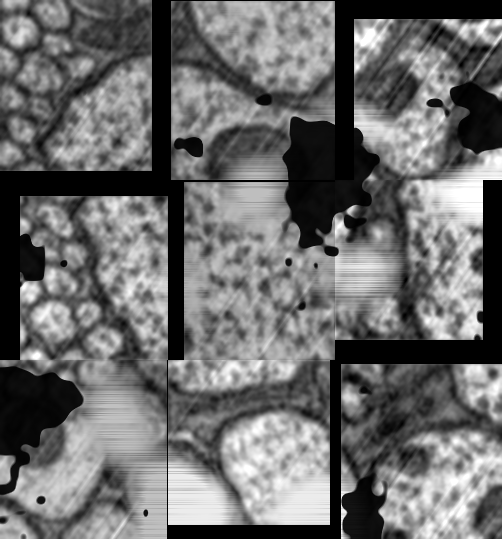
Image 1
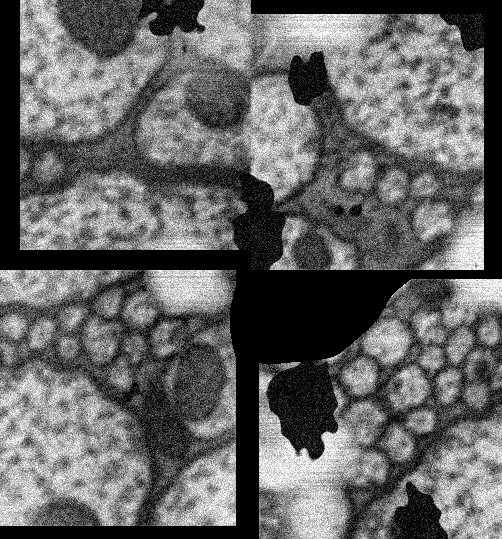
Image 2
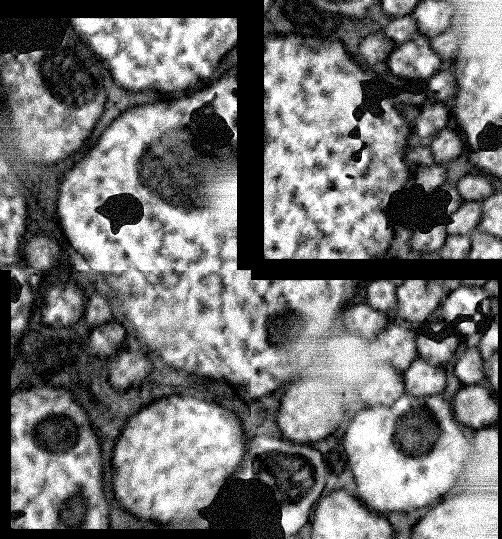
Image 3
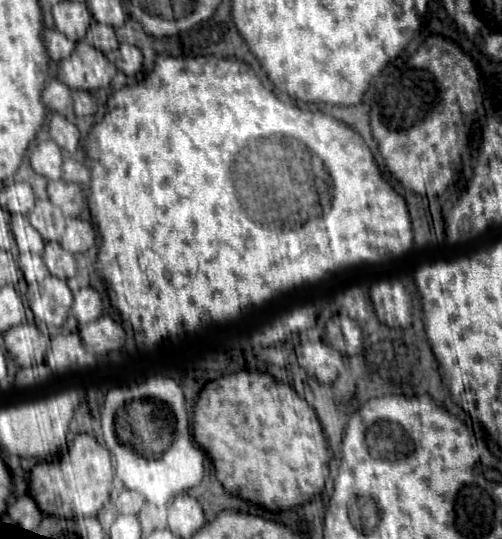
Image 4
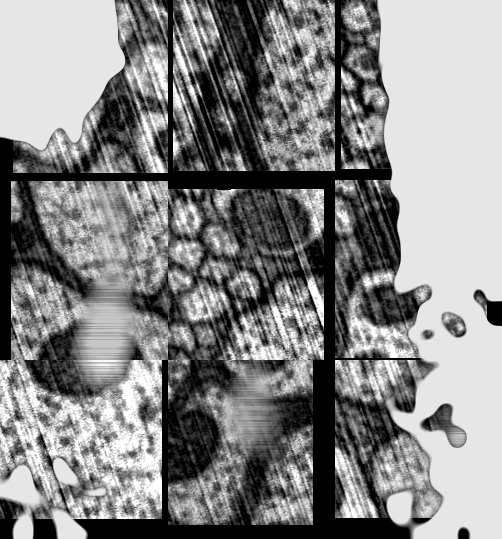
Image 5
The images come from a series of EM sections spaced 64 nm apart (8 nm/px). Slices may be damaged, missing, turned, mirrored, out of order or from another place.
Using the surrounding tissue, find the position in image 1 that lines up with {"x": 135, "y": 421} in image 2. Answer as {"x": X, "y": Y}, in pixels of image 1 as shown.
{"x": 126, "y": 58}

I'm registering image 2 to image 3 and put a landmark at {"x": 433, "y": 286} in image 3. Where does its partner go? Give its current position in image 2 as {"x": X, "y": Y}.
{"x": 420, "y": 370}

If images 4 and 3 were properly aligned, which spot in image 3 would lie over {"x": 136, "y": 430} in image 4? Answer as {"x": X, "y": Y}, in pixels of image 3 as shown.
{"x": 288, "y": 480}

